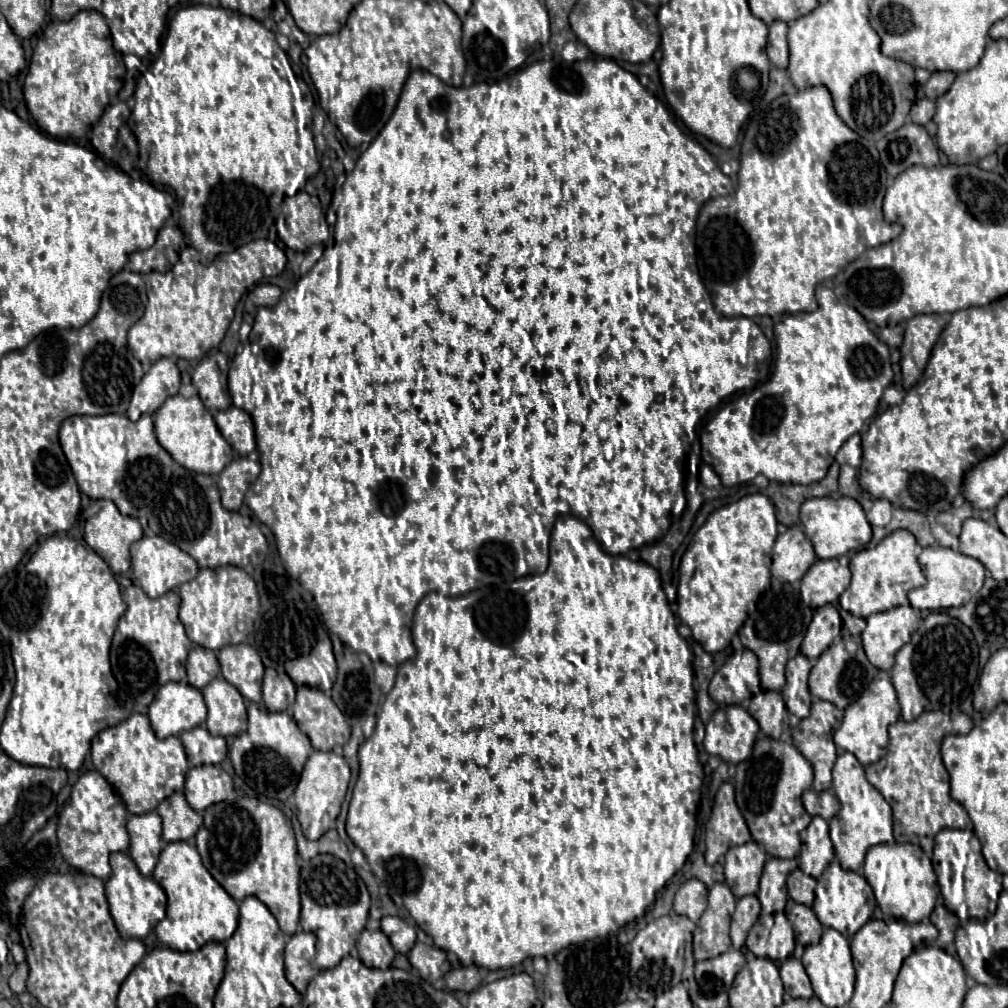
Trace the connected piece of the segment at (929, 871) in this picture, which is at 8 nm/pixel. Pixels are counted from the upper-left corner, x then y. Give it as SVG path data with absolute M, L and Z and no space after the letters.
M894 842L894 844L872 846L872 850L868 850L864 860L864 878L868 878L868 884L874 890L880 910L888 916L906 922L920 922L928 918L940 894L932 860L918 846L914 848L912 844Z

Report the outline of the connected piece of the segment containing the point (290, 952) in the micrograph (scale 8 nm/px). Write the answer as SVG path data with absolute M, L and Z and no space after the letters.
M296 932L288 938L286 956L284 956L284 972L288 982L300 992L306 992L308 982L314 978L314 956L316 956L316 936L312 932Z

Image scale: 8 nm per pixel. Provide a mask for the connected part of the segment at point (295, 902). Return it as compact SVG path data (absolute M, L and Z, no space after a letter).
M242 796L234 802L218 802L204 810L204 824L196 834L196 848L202 856L202 862L206 870L212 874L212 878L236 900L242 902L246 896L256 896L260 902L268 906L268 910L278 920L284 934L292 936L298 928L300 918L300 866L298 866L298 852L296 852L296 840L294 830L290 822L284 818L284 814L272 806L264 804L256 798Z

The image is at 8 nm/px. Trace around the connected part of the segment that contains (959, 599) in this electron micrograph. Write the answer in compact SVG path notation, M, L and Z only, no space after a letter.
M942 546L922 548L918 562L922 566L926 580L928 580L924 588L914 588L908 592L910 604L918 610L934 612L934 610L942 610L942 608L964 606L964 602L968 602L984 584L984 576L986 576L984 566L978 560L968 558L968 556L954 552L950 548L942 548Z

